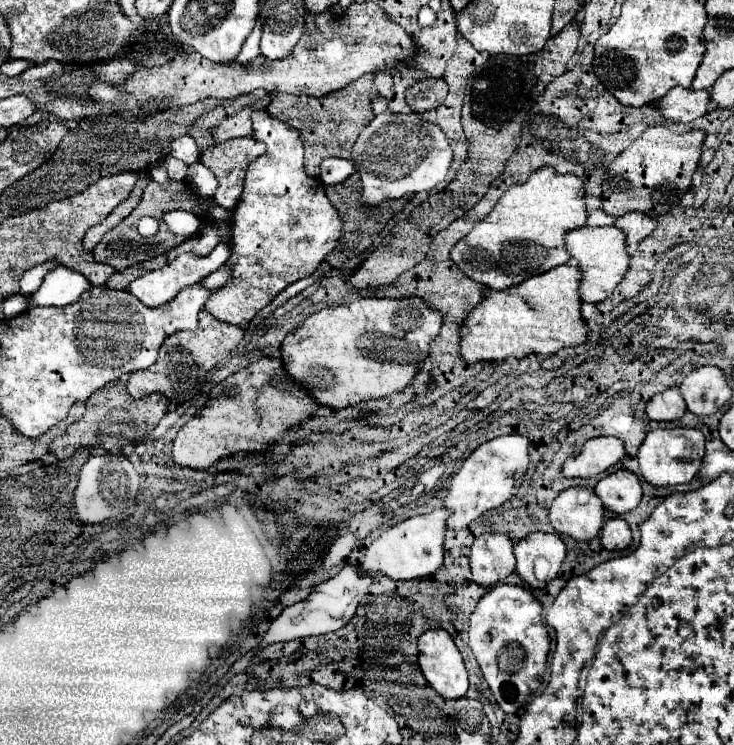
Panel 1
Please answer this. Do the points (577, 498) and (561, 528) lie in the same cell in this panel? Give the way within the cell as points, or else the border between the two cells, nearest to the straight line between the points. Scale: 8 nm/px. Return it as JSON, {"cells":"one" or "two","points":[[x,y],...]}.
{"cells":"one","points":[[564,510]]}

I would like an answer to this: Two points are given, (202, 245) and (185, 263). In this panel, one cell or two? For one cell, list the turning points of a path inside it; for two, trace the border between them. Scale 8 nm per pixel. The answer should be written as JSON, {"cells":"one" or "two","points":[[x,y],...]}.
{"cells":"two","points":[[167,263],[173,262],[178,256],[180,256],[180,254],[185,253],[192,253],[196,256],[207,256],[220,243]]}

